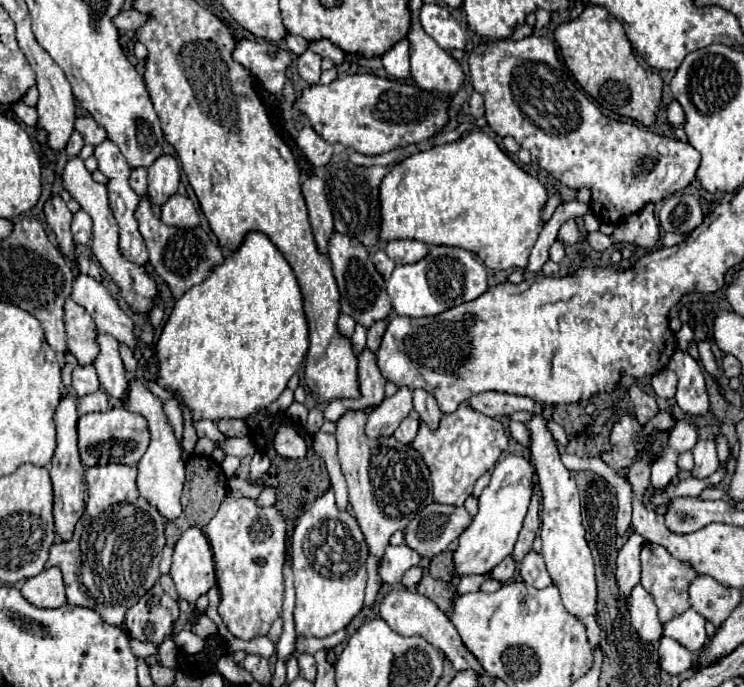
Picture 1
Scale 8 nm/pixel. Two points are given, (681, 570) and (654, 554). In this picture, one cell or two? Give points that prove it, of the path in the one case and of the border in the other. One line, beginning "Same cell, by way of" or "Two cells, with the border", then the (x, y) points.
Same cell, by way of (660, 576)

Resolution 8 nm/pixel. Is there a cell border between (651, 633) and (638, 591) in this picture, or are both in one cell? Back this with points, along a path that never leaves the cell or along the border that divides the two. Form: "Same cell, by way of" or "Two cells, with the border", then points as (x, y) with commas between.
Same cell, by way of (646, 612)

